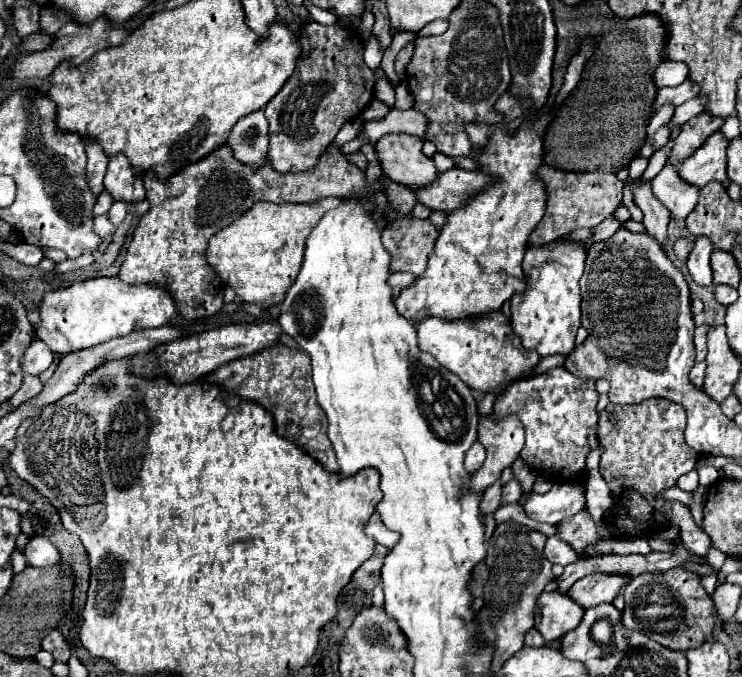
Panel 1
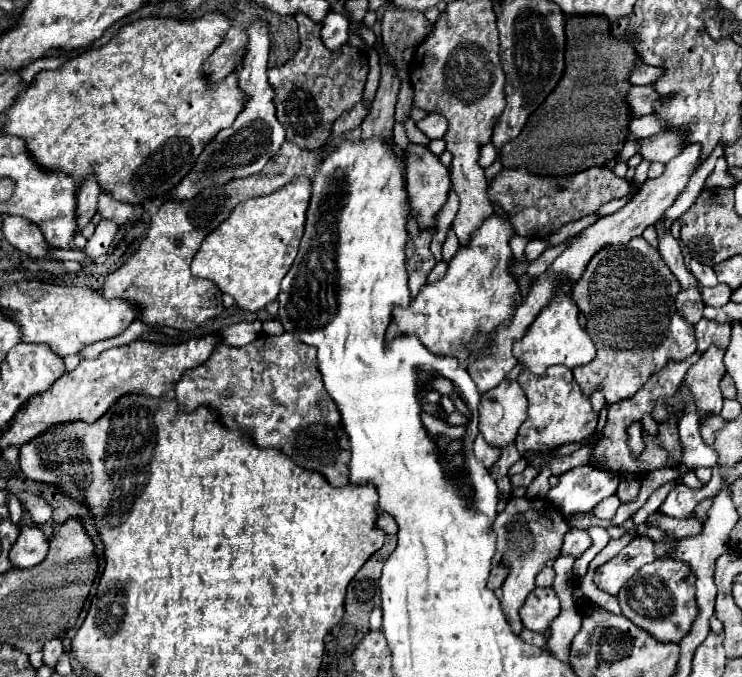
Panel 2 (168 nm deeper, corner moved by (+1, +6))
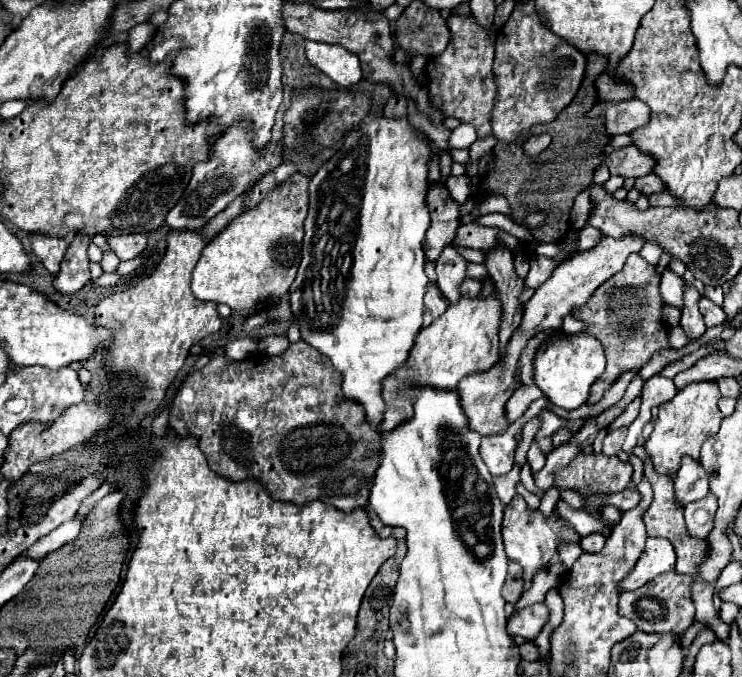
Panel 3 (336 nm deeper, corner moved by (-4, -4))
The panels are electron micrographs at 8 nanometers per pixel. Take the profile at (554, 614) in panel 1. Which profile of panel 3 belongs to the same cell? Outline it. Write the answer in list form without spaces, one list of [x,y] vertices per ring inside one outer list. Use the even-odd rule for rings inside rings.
[[[533,604],[523,608],[507,618],[507,634],[509,636],[523,636],[525,640],[533,640],[543,624],[549,618],[549,610],[545,604]]]

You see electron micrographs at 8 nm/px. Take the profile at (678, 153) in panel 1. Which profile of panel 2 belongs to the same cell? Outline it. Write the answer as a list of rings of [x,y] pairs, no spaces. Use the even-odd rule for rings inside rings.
[[[674,128],[674,130],[658,132],[650,138],[640,140],[640,154],[642,154],[642,158],[646,158],[650,162],[668,164],[676,154],[680,154],[684,136],[688,136],[688,128],[682,128],[682,130]]]

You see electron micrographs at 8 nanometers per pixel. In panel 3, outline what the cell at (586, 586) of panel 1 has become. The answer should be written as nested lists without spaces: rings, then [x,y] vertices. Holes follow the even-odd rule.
[[[647,538],[645,552],[641,554],[641,560],[629,572],[629,576],[621,582],[621,590],[637,590],[655,576],[669,572],[675,568],[675,550],[669,540],[663,538]]]

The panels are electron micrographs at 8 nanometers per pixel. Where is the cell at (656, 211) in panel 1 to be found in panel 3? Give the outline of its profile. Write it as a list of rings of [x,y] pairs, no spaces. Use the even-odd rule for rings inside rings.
[[[685,284],[685,308],[683,308],[683,316],[681,316],[681,328],[685,330],[689,342],[697,342],[707,330],[707,326],[701,320],[701,312],[697,308],[699,298],[701,298],[701,294],[693,286]]]

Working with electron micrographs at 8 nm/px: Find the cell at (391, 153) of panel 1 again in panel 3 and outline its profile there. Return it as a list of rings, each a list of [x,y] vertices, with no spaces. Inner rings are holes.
[[[431,184],[427,194],[427,206],[431,212],[431,226],[423,240],[423,250],[425,258],[429,262],[435,262],[441,256],[443,248],[453,242],[455,232],[461,226],[459,204],[451,198],[445,186]]]

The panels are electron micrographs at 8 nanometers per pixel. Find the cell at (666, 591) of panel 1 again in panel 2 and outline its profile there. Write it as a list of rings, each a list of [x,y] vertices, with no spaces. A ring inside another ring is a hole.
[[[654,560],[640,568],[618,594],[622,614],[638,628],[652,634],[658,642],[680,642],[700,610],[696,604],[696,578],[692,570],[676,560]]]

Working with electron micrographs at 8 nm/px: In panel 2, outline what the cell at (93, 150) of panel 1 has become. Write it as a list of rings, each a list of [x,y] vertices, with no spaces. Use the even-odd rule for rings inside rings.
[[[88,176],[78,190],[78,232],[92,220],[92,216],[96,214],[96,202],[98,202],[98,194],[100,194],[100,186],[98,180],[94,176]]]

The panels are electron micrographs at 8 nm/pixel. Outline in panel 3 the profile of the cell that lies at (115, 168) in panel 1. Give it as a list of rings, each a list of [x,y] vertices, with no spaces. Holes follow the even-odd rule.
[[[137,234],[137,236],[113,236],[113,240],[107,240],[107,242],[119,260],[131,260],[147,248],[147,236],[141,236],[141,234]]]

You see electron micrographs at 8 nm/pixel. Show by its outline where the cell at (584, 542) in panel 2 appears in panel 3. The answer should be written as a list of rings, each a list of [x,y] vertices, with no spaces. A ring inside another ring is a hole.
[[[593,532],[593,534],[585,536],[585,538],[581,538],[579,544],[581,544],[581,548],[585,552],[601,552],[601,548],[605,546],[605,536],[599,534],[599,532]]]

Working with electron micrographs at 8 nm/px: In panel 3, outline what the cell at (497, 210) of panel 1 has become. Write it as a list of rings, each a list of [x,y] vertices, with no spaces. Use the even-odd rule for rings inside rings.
[[[485,280],[481,298],[463,296],[459,304],[451,304],[439,320],[423,328],[411,348],[407,364],[383,384],[385,414],[379,424],[381,432],[391,432],[413,416],[415,392],[403,392],[405,388],[415,390],[427,386],[435,390],[455,390],[461,378],[493,368],[499,362],[499,322],[501,302],[495,296],[491,280]]]

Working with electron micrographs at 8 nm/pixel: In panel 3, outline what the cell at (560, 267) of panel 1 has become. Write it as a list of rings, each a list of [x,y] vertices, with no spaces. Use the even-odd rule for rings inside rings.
[[[583,332],[557,334],[537,350],[533,366],[535,366],[535,384],[543,390],[545,398],[563,410],[575,410],[587,404],[591,386],[605,372],[605,354],[601,342],[595,336]]]

